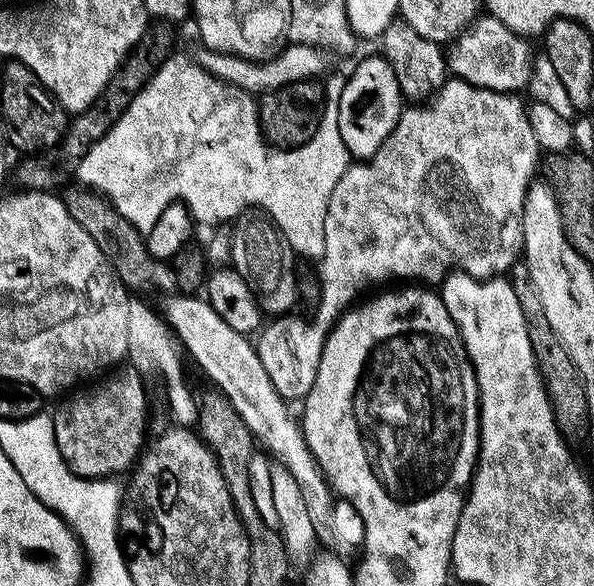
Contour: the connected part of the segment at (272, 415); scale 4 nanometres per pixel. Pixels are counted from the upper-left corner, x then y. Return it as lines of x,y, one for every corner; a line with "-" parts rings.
176,294
167,299
168,305
162,310
163,319
167,323
167,327
174,333
175,339
184,343
186,351
192,355
192,360
213,380
211,382
220,392
224,394
229,403
232,404
234,411
237,412
252,432
253,437
259,443
264,443
266,447
273,448
276,451
275,458
281,465
288,468
293,476
300,476
300,480
304,480
304,484
312,484
312,488
316,488
316,492
324,492
326,488
320,488
322,480
316,480
321,474
320,469
312,472
312,467
316,465
312,458
312,451
309,450
308,444
304,441
304,433
301,425
294,417
288,413
289,405
284,397
278,394
278,390
274,390
274,382
270,382
270,374
266,374
266,370
260,361
260,355
257,354
253,341
249,339
245,333
234,330
223,320
218,313
212,309
207,299
200,298
195,300
192,296
182,296

